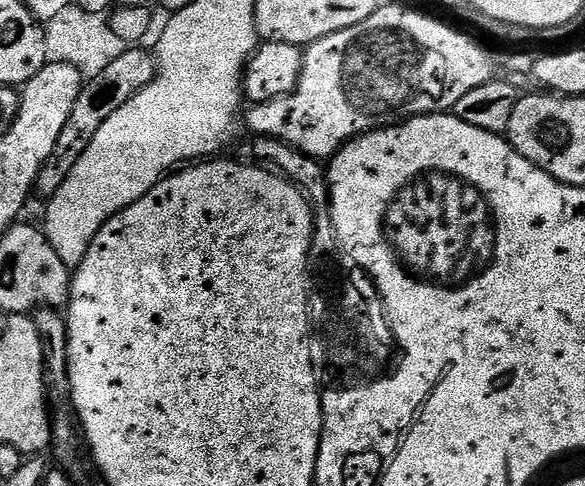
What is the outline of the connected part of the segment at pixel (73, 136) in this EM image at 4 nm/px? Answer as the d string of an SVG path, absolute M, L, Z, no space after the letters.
M130 46L116 62L109 63L104 70L83 83L80 98L76 98L76 106L72 106L72 115L69 116L60 138L56 138L56 150L52 150L48 162L44 162L40 170L37 195L40 194L43 198L54 196L56 190L64 186L68 174L72 174L72 166L80 162L80 154L88 150L88 142L96 138L96 130L100 130L100 126L104 126L104 122L108 122L108 118L112 118L112 114L116 114L116 110L120 110L120 106L128 102L128 98L132 98L137 92L144 90L148 82L152 82L158 72L158 62L153 51L145 52L144 49L142 46Z

